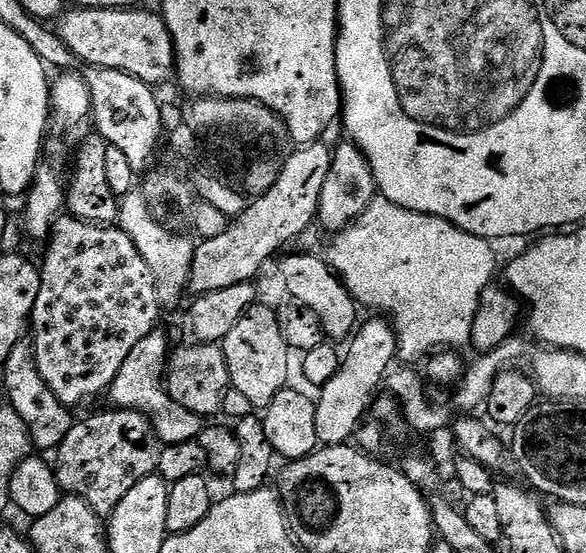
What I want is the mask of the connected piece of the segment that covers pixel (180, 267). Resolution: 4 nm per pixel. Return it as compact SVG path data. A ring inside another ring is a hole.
M133 190L120 200L118 227L127 234L130 242L134 242L134 246L138 246L138 254L142 254L146 266L150 266L157 304L164 310L174 307L186 293L188 274L192 269L193 241L188 241L176 232L167 232L164 229L167 227L152 216L148 209L148 199L140 190Z

